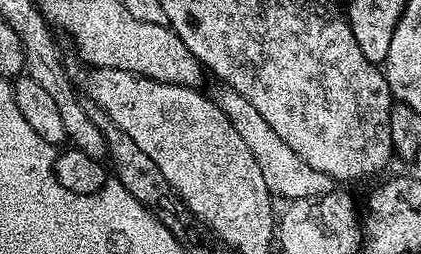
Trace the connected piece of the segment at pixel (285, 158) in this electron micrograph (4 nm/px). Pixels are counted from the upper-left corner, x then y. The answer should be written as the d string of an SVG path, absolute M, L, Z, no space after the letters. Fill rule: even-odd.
M226 89L226 94L219 98L219 105L231 124L235 124L235 132L247 140L247 148L251 148L255 160L259 160L259 168L263 168L263 180L267 180L270 194L284 200L320 198L334 189L334 179L328 178L323 172L315 172L306 162L299 160L299 156L295 156L295 152L291 152L291 148L287 148L287 144L283 144L275 132L271 132L267 120L263 120L263 116L259 116L259 112L255 112L255 108L251 108L251 104L239 96L239 92Z

